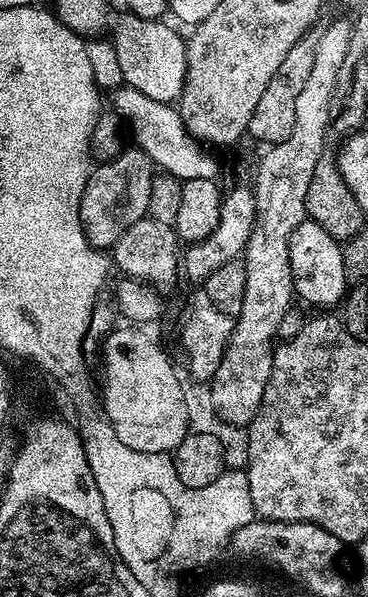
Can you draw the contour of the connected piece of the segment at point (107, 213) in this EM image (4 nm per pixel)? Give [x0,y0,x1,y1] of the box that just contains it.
[81,149,155,248]

